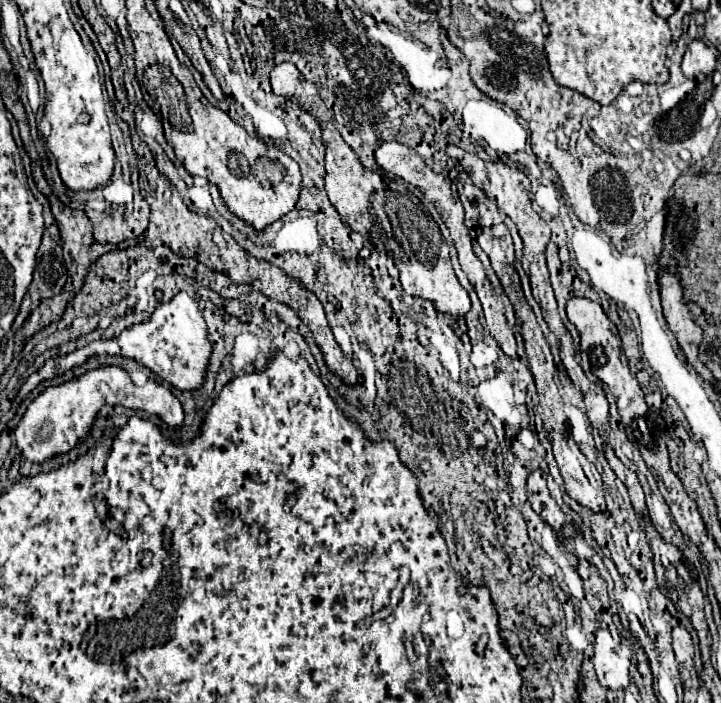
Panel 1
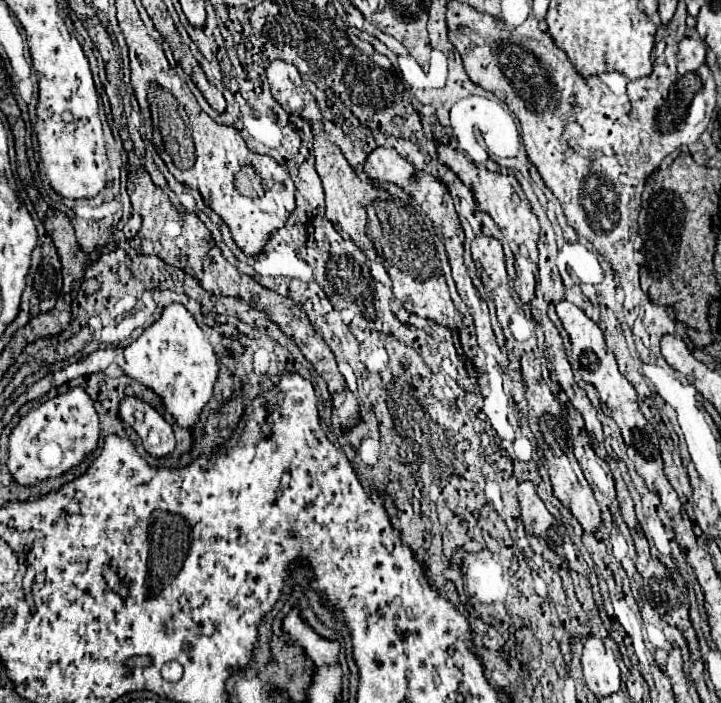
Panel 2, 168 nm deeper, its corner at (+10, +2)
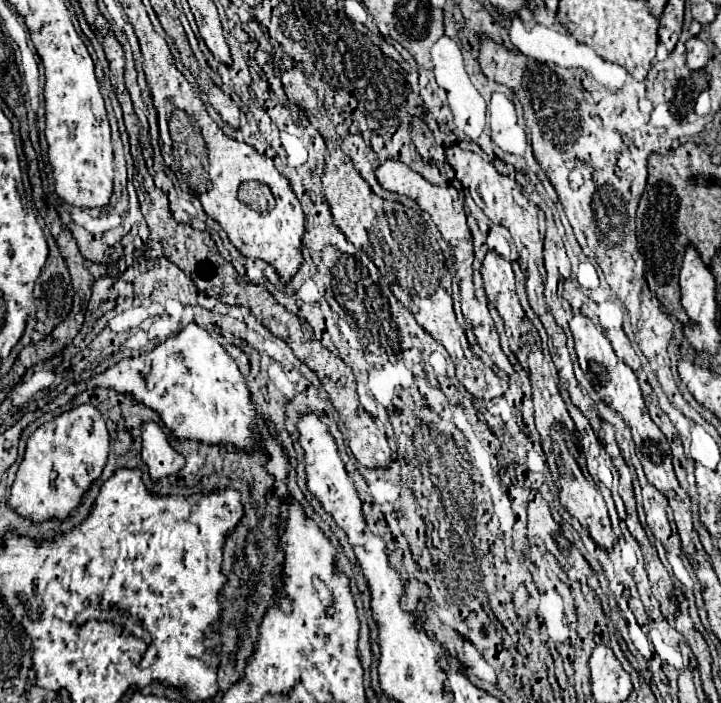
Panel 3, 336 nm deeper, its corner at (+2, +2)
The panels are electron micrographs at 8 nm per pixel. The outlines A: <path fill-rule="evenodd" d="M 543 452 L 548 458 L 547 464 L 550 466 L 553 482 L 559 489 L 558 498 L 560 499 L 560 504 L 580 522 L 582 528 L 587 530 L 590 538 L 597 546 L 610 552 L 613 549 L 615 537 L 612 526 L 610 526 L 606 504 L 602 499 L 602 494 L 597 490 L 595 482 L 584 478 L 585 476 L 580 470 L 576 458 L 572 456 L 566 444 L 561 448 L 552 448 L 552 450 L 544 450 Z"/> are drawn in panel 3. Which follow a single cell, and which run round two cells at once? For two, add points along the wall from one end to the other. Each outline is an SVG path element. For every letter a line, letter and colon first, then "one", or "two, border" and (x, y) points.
A: one

